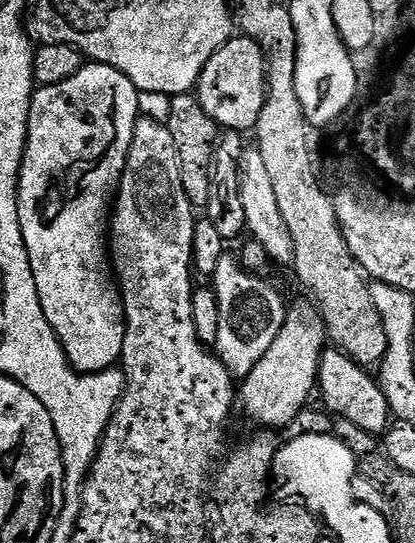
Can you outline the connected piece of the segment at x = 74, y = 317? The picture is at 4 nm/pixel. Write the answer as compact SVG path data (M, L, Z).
M88 62L77 73L73 73L73 77L69 77L57 85L39 87L31 96L31 108L27 122L27 148L23 154L23 167L19 171L19 224L25 241L25 249L29 253L41 309L45 313L49 325L54 329L59 342L63 344L67 360L80 373L94 373L114 368L123 358L127 325L123 318L123 296L117 286L117 280L109 262L109 212L112 210L113 200L123 176L125 161L129 157L129 149L133 145L133 129L141 117L139 99L141 99L140 91L133 85L133 81L129 81L129 77L125 77L125 73L121 73L104 63L93 62Z

